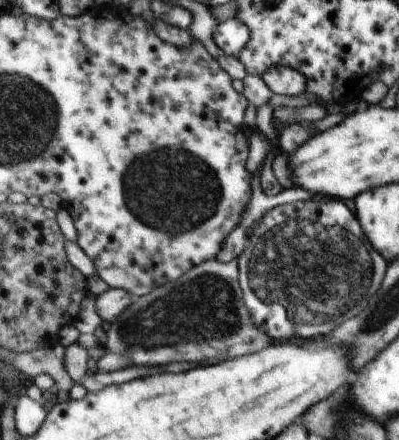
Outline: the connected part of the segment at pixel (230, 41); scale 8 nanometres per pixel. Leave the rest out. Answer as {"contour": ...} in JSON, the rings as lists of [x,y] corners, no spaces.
{"contour":[[[228,19],[225,22],[217,23],[212,37],[223,54],[237,57],[249,42],[250,30],[239,19]]]}

